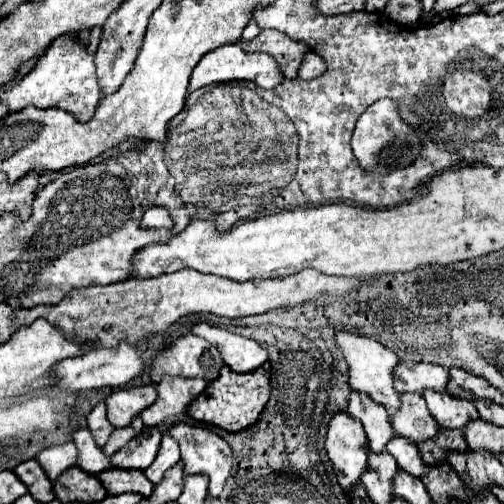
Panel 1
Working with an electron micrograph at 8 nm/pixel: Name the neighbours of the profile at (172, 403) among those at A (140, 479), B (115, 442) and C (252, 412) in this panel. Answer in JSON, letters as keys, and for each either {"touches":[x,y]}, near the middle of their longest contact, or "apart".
{"A":"apart","B":{"touches":[142,421]},"C":{"touches":[195,398]}}

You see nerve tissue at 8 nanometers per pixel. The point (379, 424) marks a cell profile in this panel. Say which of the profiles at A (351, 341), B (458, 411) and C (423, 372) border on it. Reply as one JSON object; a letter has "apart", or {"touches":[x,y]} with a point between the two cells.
{"A":{"touches":[373,401]},"B":"apart","C":"apart"}

